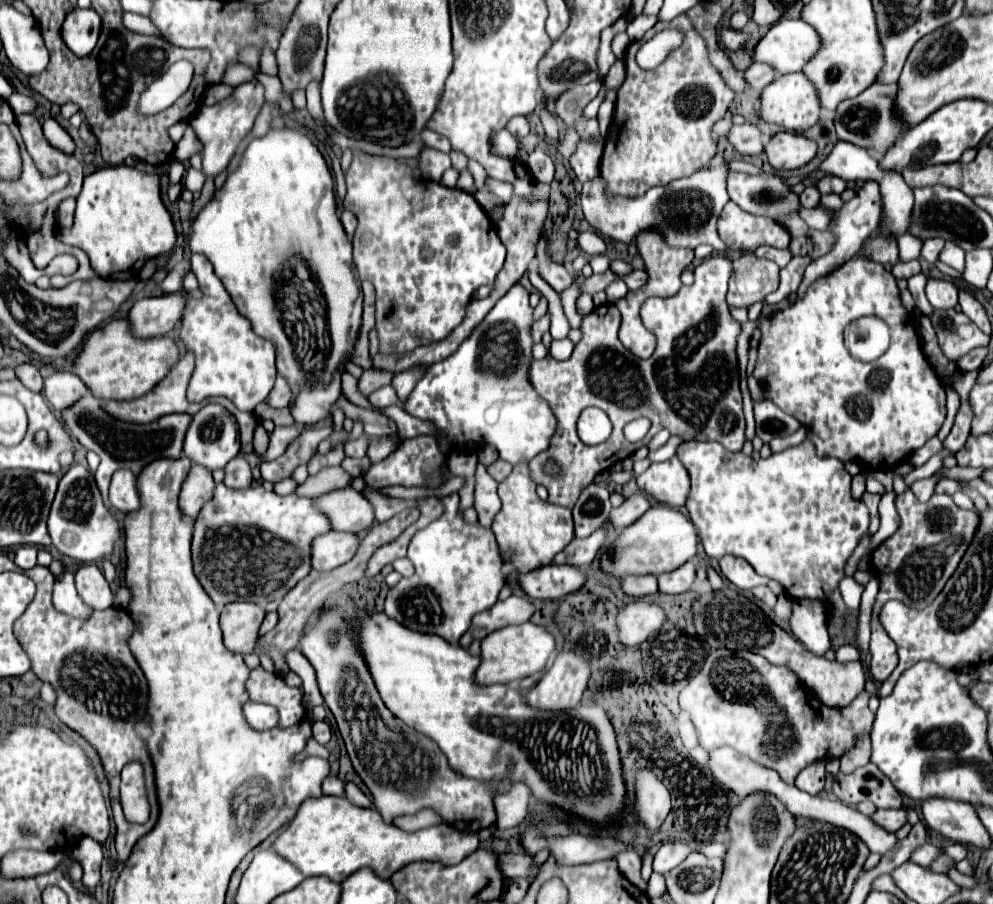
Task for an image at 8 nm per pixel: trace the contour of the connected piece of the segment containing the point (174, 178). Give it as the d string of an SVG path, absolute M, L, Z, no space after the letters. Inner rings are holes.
M170 159L170 173L168 173L168 183L170 185L176 185L182 181L182 175L184 175L184 163L176 161L176 159Z

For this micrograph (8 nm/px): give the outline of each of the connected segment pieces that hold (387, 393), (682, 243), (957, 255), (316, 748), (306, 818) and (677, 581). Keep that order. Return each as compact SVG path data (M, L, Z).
M386 385L386 387L382 387L382 389L378 389L378 391L374 391L370 397L368 397L368 401L374 405L374 407L388 407L388 405L394 405L396 403L396 391L390 387L390 385Z
M716 159L712 169L698 171L688 179L672 181L668 187L652 187L646 195L636 199L624 199L624 197L608 199L604 195L604 181L598 177L584 183L584 189L580 193L582 211L586 221L594 229L598 229L602 237L610 237L622 243L632 243L638 231L656 227L658 231L664 233L668 243L672 243L674 247L694 249L700 243L708 243L716 251L728 251L728 247L718 239L718 233L716 233L716 219L722 207L730 199L726 191L728 173L730 173L728 159Z
M946 241L944 249L942 249L942 253L940 253L940 261L946 263L946 265L950 265L950 267L954 267L954 269L958 269L960 273L964 273L966 253L964 253L960 247L956 247L956 243Z
M312 739L312 741L308 741L308 747L306 747L306 755L314 755L314 757L322 757L322 759L328 759L328 757L330 757L330 751L328 751L324 745L320 745L320 743L316 743L316 741Z
M328 795L306 799L288 829L274 841L276 851L294 863L306 877L328 875L332 881L344 881L362 867L372 867L382 879L388 879L400 867L420 859L452 865L474 852L479 844L479 832L458 831L446 824L406 833L396 825L386 823L376 809L362 809L346 797Z
M688 561L674 571L658 575L658 585L662 593L676 595L676 593L686 593L692 587L694 579L696 579L696 561Z

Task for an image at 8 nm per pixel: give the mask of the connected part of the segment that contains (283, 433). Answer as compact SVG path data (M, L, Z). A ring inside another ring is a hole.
M276 427L276 429L272 431L272 435L270 435L270 447L268 447L268 451L266 451L264 461L270 461L270 459L280 457L280 455L286 451L286 447L288 447L298 435L300 435L300 433L298 433L296 427Z

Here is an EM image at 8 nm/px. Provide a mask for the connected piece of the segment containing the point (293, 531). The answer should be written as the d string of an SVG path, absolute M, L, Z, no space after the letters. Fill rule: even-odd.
M218 483L212 499L208 499L202 507L202 519L196 519L194 525L194 573L218 607L224 607L232 601L252 601L264 607L270 601L280 601L300 579L310 573L312 541L330 529L330 519L316 509L312 497L300 497L296 493L282 497L274 491L266 491L262 485L230 489L224 483Z

